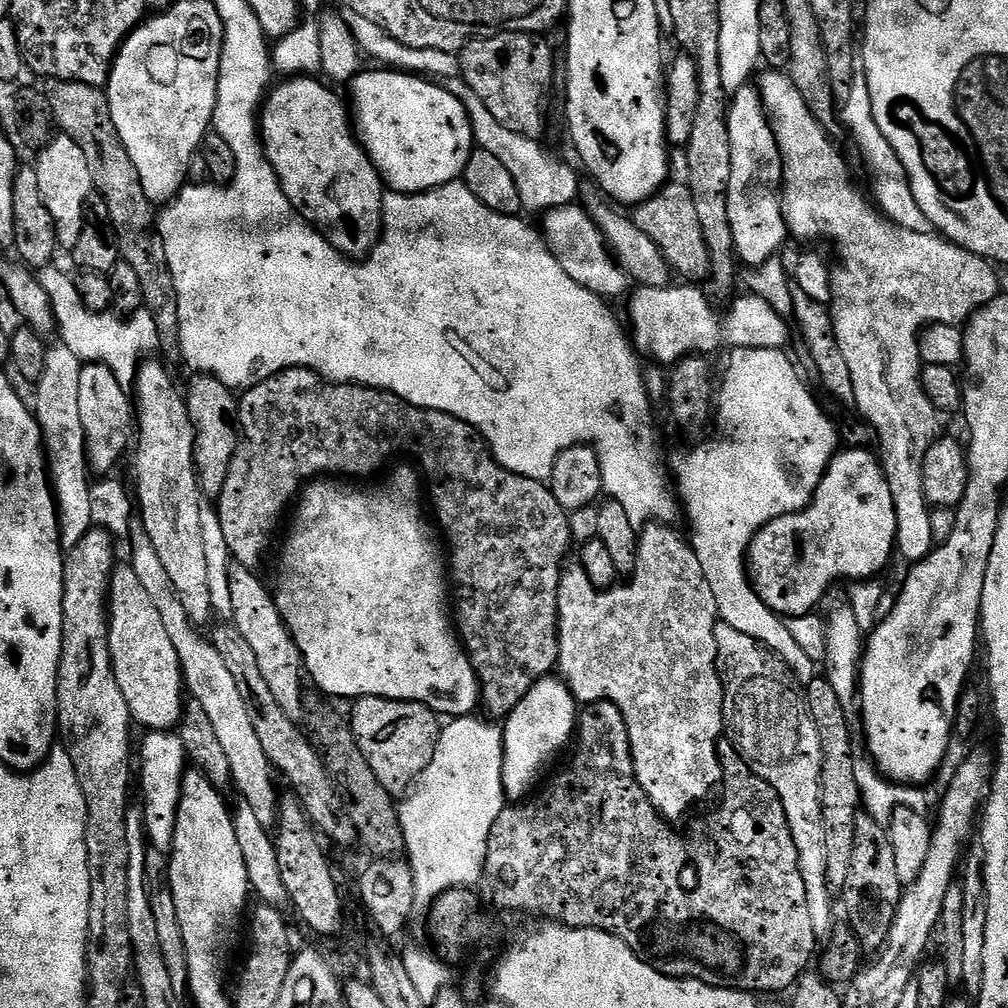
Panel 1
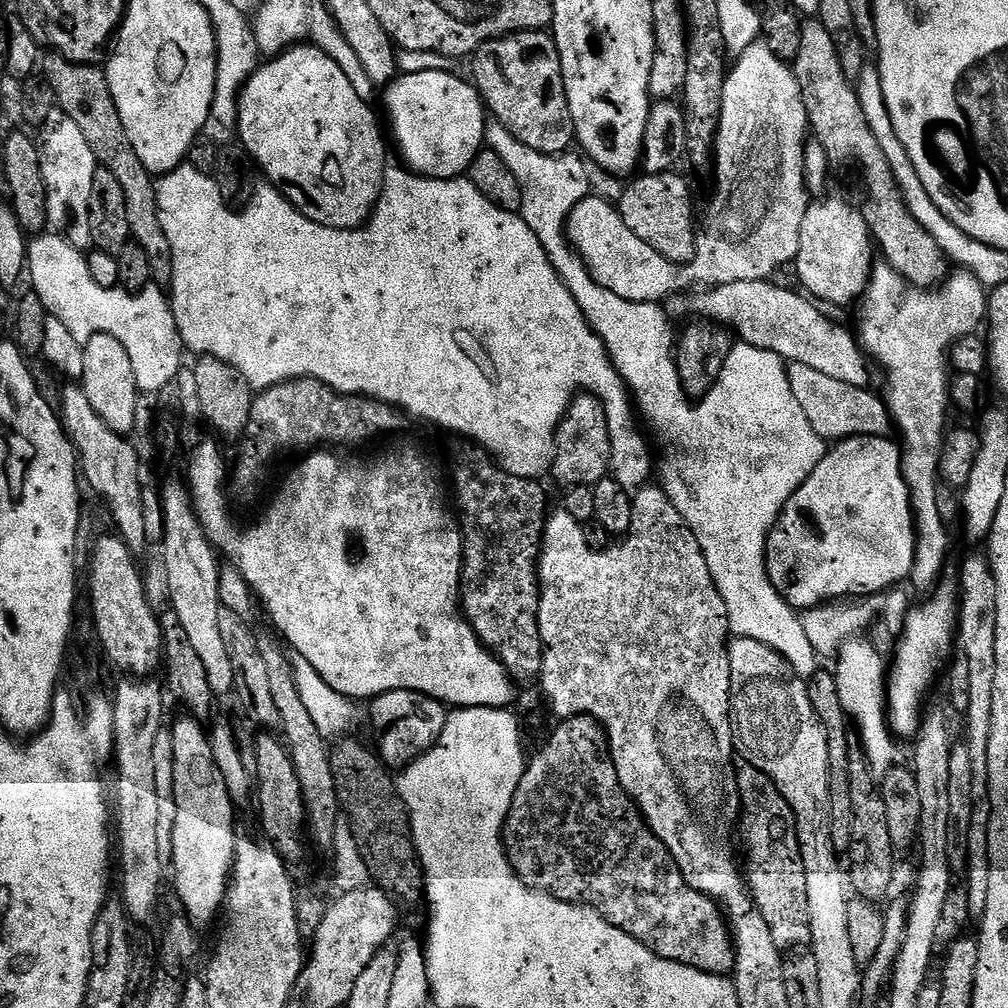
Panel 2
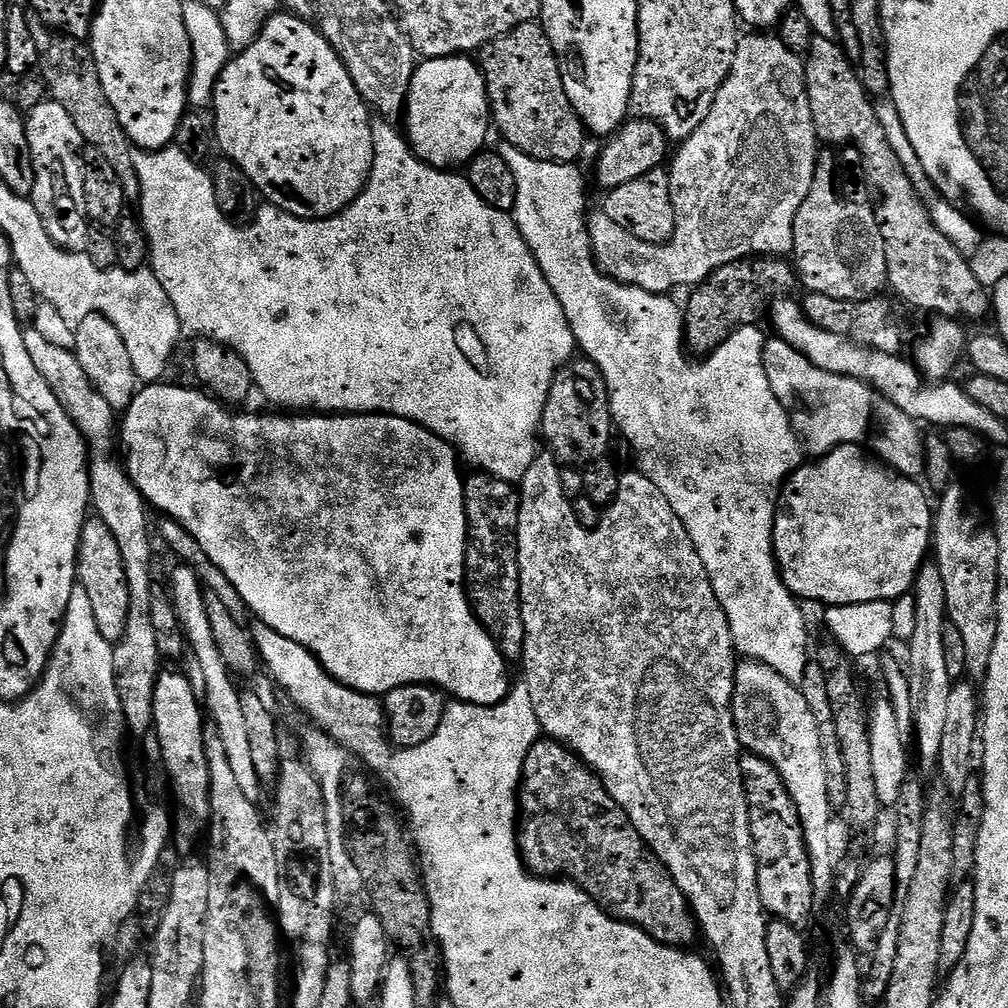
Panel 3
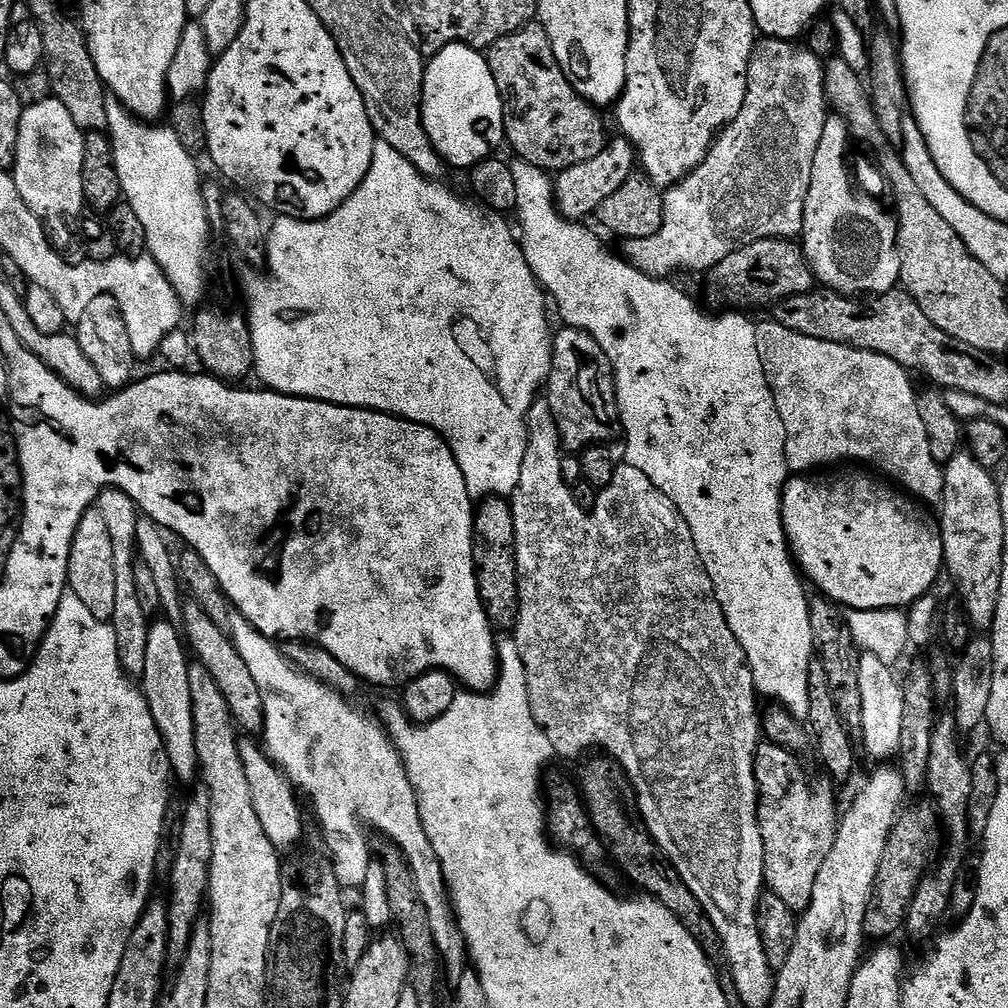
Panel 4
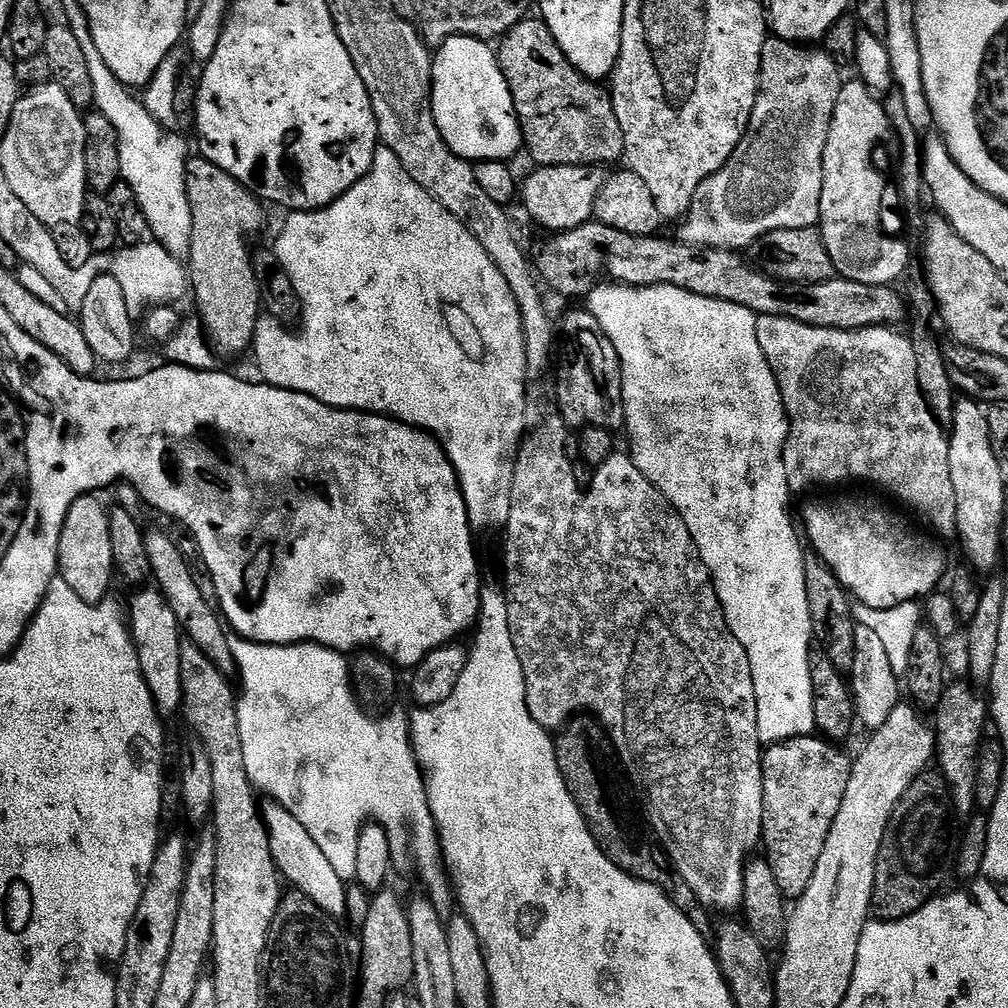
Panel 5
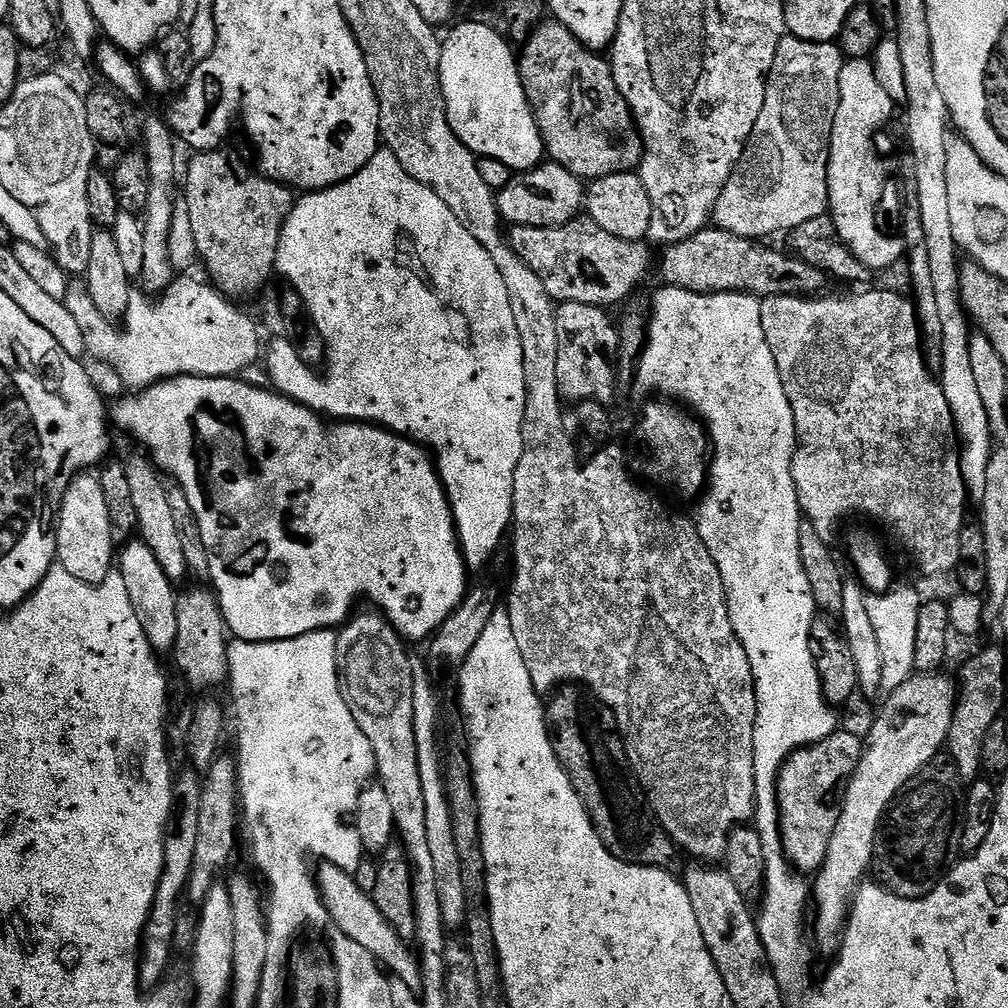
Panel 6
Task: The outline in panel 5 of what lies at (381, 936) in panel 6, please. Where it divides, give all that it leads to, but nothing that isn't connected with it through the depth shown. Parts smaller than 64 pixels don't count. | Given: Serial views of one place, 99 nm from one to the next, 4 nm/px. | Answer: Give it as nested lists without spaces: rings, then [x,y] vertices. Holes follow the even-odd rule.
[[[275,802],[265,803],[262,808],[264,824],[268,828],[268,837],[270,838],[270,850],[276,863],[276,869],[280,871],[281,877],[288,880],[293,889],[306,894],[308,898],[314,901],[319,908],[326,910],[326,914],[337,918],[344,918],[348,915],[346,908],[346,887],[345,877],[330,866],[330,858],[322,854],[322,849],[318,847],[318,842],[310,838],[310,830],[290,814],[282,805]]]

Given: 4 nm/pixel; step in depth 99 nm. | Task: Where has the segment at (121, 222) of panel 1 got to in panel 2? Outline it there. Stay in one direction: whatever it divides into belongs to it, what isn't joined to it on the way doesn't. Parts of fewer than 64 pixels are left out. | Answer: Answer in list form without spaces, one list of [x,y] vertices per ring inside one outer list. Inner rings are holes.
[[[63,54],[45,55],[42,60],[42,72],[43,68],[43,79],[56,95],[59,111],[70,117],[78,125],[78,130],[82,130],[86,142],[90,142],[90,150],[94,150],[99,167],[114,174],[114,178],[118,180],[118,185],[125,194],[129,234],[136,245],[149,256],[151,279],[160,286],[171,285],[172,251],[170,242],[166,242],[166,234],[162,230],[154,176],[146,170],[146,166],[142,166],[138,154],[134,154],[134,146],[130,146],[130,138],[126,138],[122,118],[118,118],[118,110],[110,94],[105,69],[94,64],[75,64],[67,60]]]

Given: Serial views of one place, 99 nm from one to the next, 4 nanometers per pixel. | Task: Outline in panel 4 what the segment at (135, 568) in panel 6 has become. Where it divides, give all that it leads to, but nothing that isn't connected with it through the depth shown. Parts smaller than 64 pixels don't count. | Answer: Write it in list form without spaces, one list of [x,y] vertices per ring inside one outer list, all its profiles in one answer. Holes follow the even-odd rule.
[[[167,618],[157,619],[148,625],[146,638],[146,666],[142,677],[142,691],[148,699],[154,724],[162,734],[162,752],[171,775],[180,780],[197,779],[202,765],[196,749],[194,706],[190,702],[190,652],[181,629]]]

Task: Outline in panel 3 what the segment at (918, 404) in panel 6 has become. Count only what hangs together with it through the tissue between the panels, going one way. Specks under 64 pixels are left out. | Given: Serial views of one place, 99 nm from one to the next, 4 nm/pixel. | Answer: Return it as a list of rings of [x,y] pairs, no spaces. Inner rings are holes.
[[[779,338],[765,339],[764,365],[766,378],[770,378],[770,390],[774,390],[778,402],[782,402],[791,416],[792,429],[809,457],[825,456],[843,444],[859,444],[903,476],[920,478],[925,475],[925,437],[920,432],[921,425],[877,388],[858,378],[822,370],[810,362],[806,354],[790,346],[790,342]]]

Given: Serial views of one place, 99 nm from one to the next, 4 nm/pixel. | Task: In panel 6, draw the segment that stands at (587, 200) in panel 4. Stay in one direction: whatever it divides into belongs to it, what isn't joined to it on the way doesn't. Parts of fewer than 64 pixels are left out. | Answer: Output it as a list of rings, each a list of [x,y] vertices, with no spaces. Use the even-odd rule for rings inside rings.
[[[542,162],[528,172],[513,175],[512,180],[496,192],[496,205],[505,225],[553,228],[581,215],[585,195],[586,184],[579,176],[570,174],[561,164]]]

